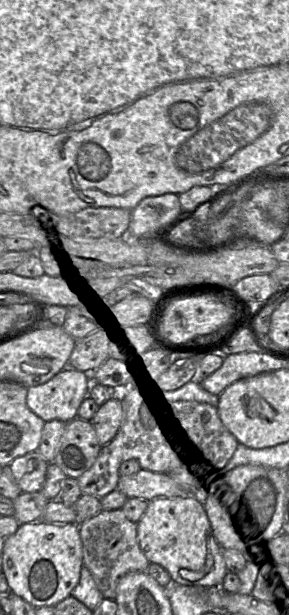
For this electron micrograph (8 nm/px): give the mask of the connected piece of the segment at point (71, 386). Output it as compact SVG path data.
M66 367L47 382L28 387L28 408L45 422L58 420L63 423L77 417L78 408L88 396L90 375Z

